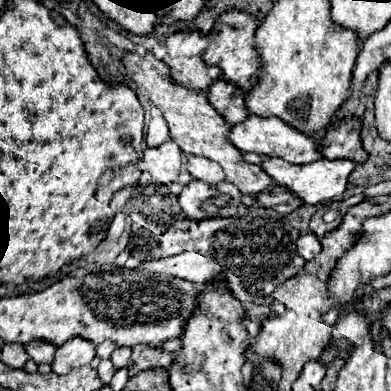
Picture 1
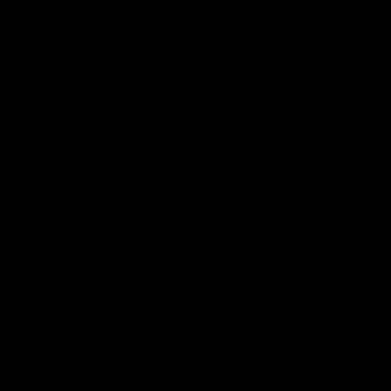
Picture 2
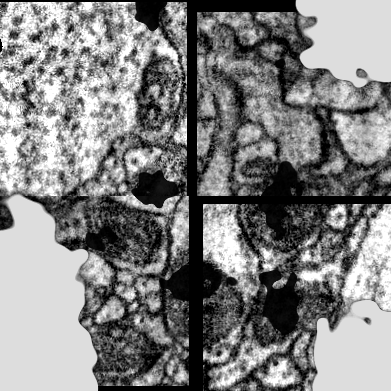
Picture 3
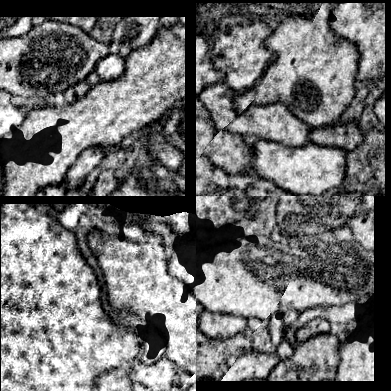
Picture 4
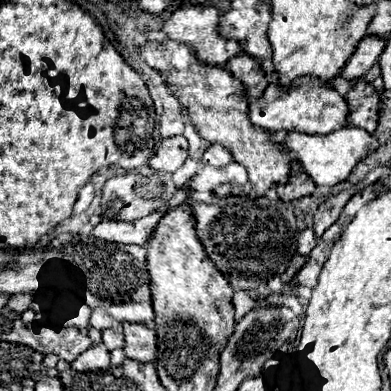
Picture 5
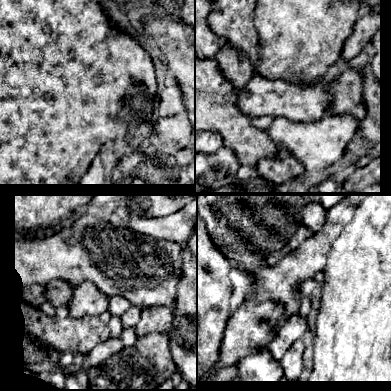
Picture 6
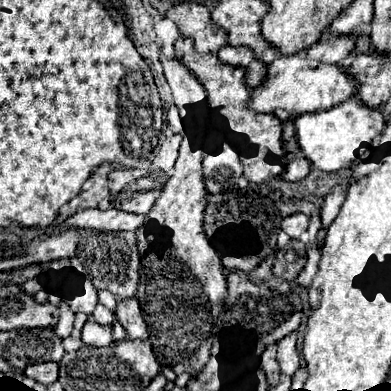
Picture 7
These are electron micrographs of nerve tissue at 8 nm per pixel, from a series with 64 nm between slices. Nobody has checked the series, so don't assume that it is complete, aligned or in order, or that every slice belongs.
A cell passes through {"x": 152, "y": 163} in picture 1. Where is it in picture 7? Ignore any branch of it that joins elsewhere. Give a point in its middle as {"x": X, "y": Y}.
{"x": 166, "y": 160}

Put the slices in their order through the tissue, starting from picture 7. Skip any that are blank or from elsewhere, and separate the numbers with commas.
7, 3, 5, 6, 1, 4

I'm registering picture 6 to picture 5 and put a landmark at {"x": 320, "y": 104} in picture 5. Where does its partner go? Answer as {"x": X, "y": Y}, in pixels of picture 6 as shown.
{"x": 312, "y": 88}

